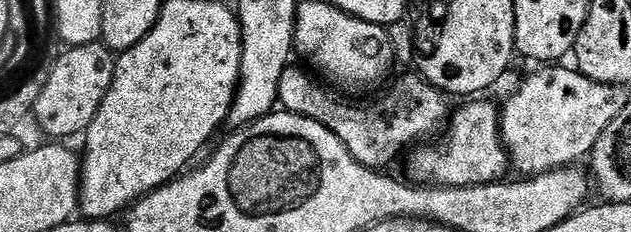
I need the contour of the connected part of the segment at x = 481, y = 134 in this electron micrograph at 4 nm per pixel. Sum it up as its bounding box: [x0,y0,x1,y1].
[405,100,510,186]

